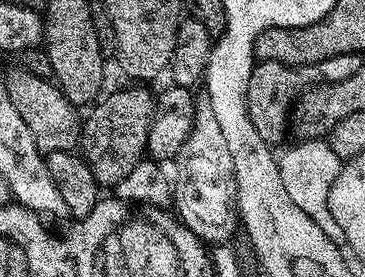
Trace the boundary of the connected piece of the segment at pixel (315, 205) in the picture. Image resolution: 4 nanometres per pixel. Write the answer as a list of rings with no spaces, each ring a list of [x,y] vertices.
[[[326,139],[299,140],[292,148],[285,149],[283,156],[281,152],[278,161],[283,189],[285,194],[289,194],[293,206],[297,206],[297,210],[307,214],[314,224],[321,226],[321,230],[330,240],[342,241],[345,229],[340,217],[333,211],[331,194],[331,187],[335,185],[335,180],[339,177],[341,162],[337,154],[333,154],[333,150],[327,145]]]

